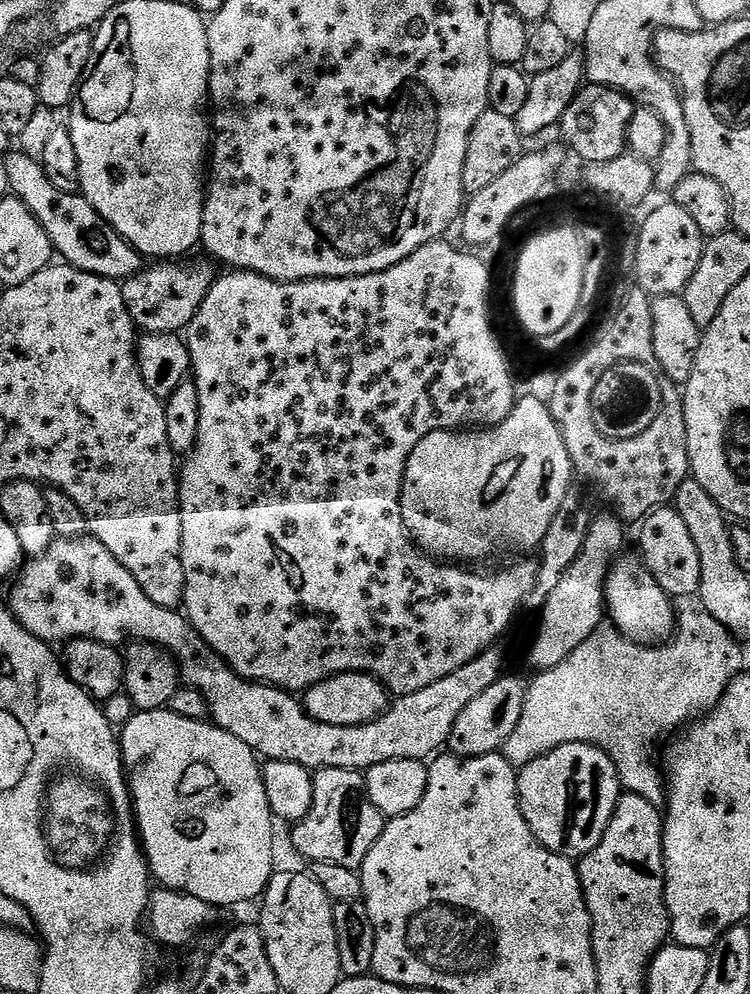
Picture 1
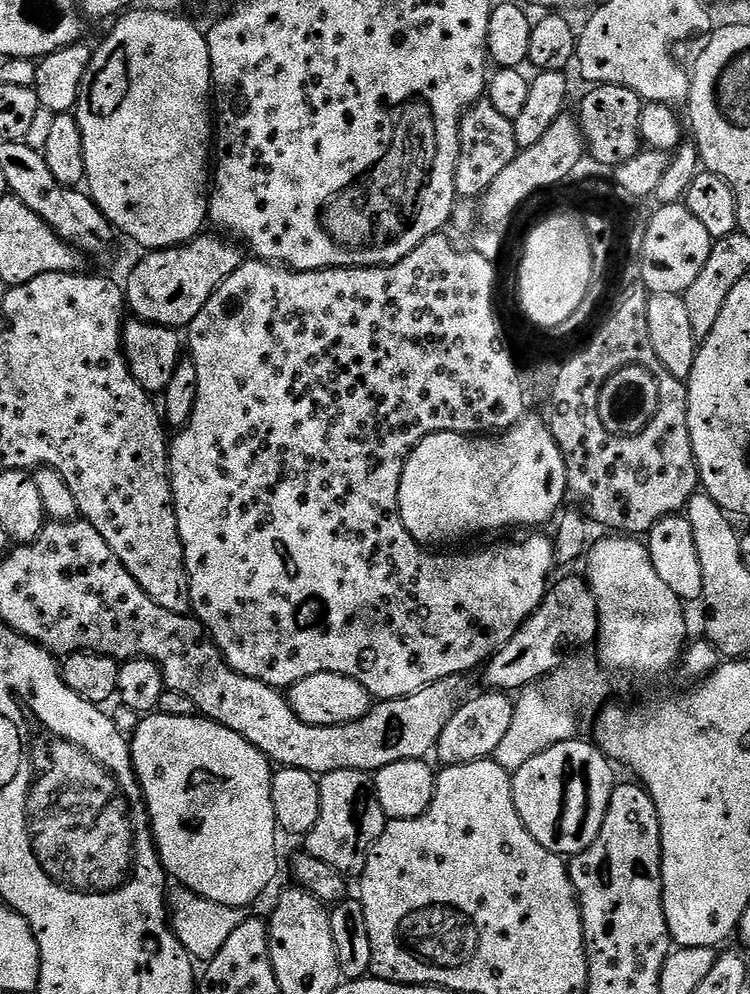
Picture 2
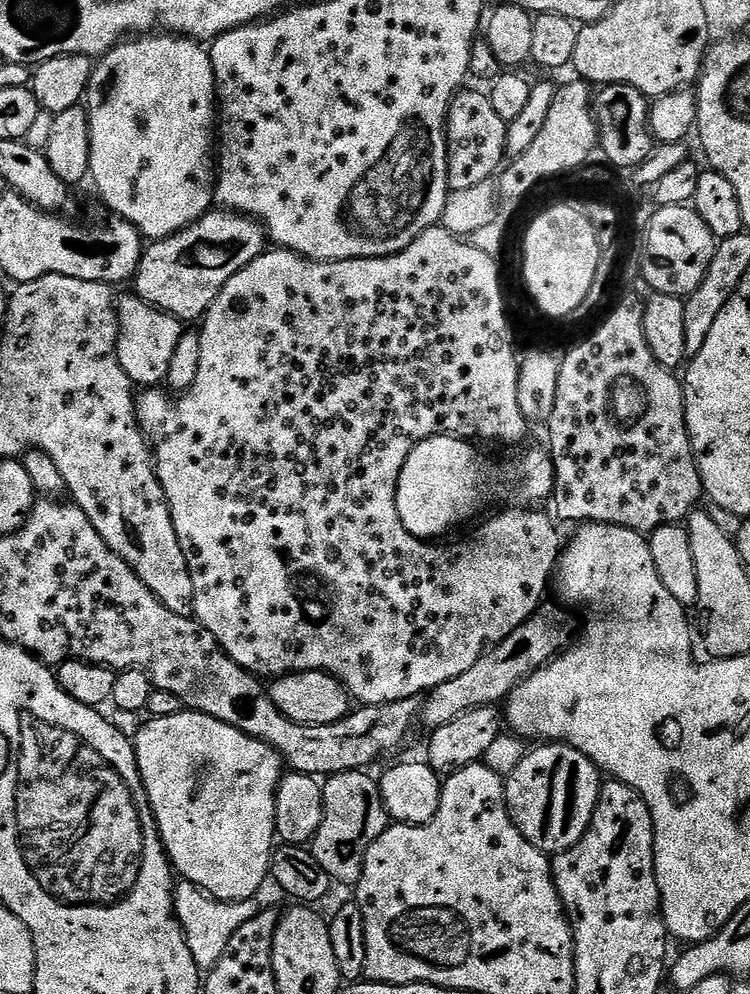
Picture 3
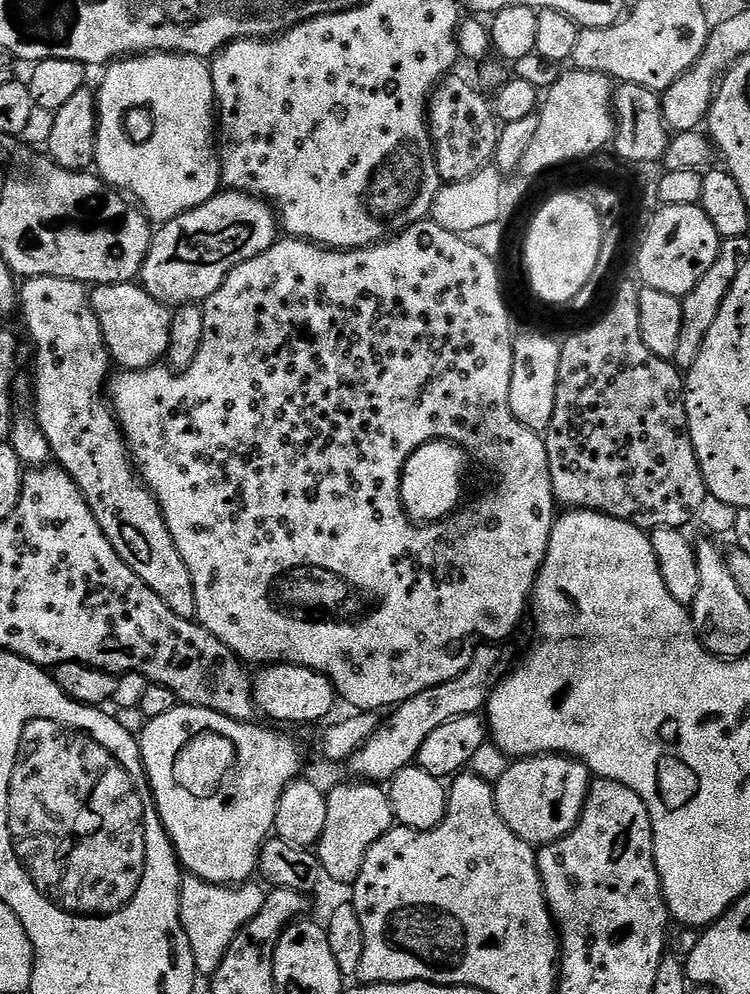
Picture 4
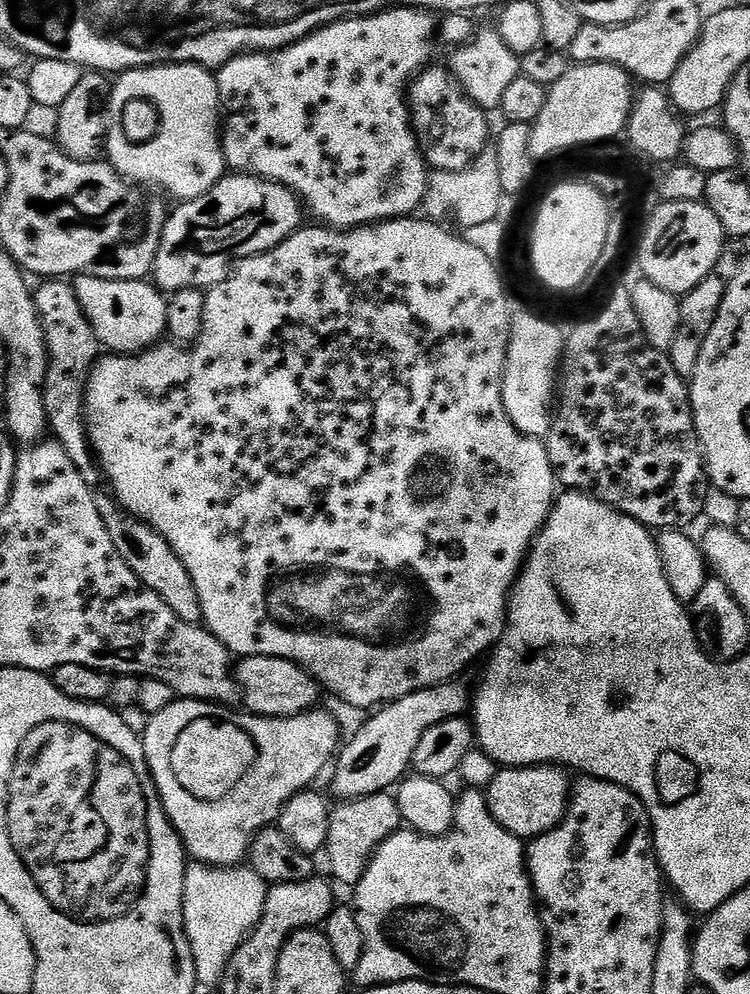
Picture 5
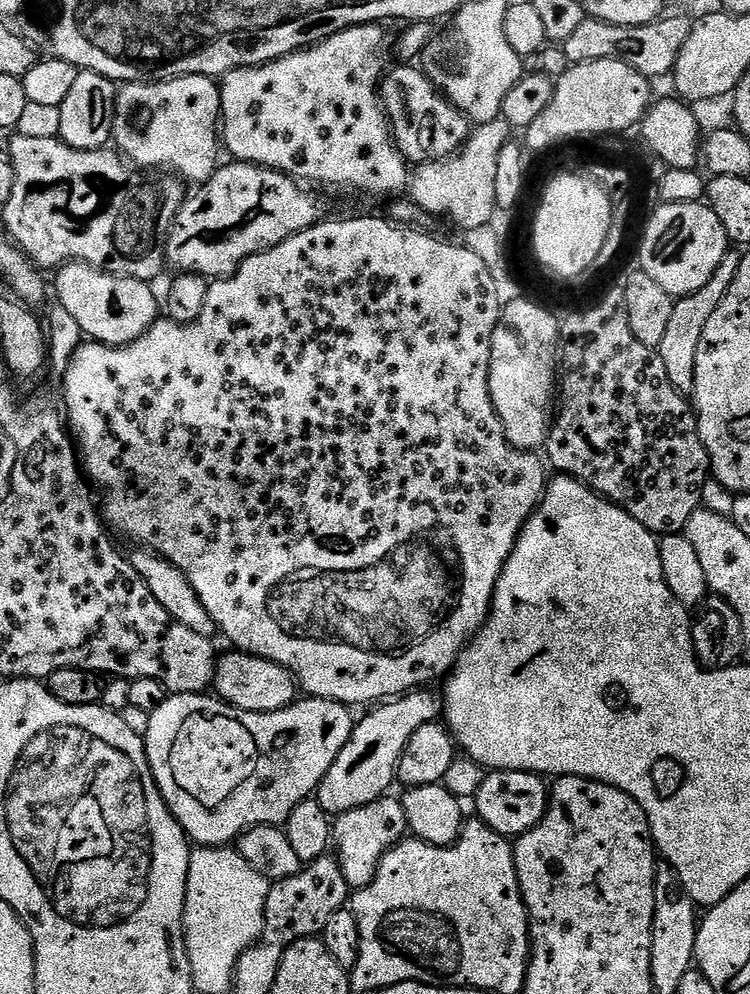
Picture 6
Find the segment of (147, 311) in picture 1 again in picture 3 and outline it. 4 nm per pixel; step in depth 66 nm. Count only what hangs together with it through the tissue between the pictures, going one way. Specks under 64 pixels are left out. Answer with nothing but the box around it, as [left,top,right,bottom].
[134,210,266,322]

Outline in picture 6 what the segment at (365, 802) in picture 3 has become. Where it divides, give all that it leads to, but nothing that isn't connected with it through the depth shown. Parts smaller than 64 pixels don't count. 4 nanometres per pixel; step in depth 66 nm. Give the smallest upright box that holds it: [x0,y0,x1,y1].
[334,795,408,889]

